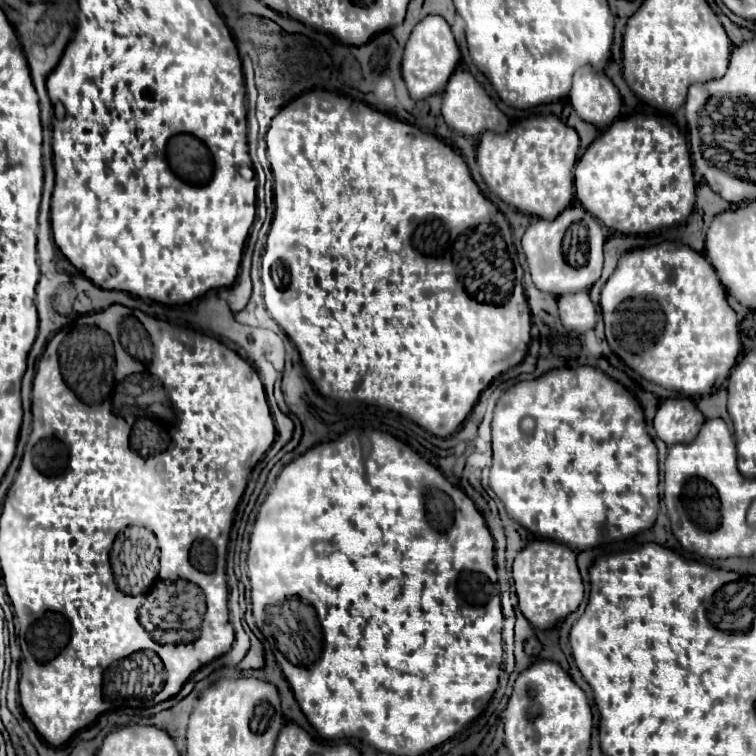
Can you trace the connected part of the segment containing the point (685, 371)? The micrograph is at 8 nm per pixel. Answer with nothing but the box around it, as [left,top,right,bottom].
[600,243,740,397]

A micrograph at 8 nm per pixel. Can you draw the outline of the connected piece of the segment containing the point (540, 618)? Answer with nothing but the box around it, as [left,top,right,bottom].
[512,539,584,629]

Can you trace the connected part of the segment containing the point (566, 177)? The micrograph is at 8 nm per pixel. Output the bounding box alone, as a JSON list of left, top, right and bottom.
[476,115,580,219]

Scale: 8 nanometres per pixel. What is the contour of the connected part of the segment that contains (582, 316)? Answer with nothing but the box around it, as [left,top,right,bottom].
[558,291,596,333]

